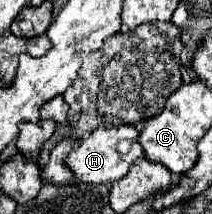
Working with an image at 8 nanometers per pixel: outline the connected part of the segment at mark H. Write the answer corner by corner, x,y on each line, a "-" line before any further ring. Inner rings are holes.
121,125
117,129
99,127
87,139
83,139
83,143
77,149
73,149
73,153
69,153
69,167
73,169
75,177
83,183
113,183
125,177
131,163
143,155
143,147
139,145
139,129
135,125
-
121,141
131,143
127,153
119,153
117,147

